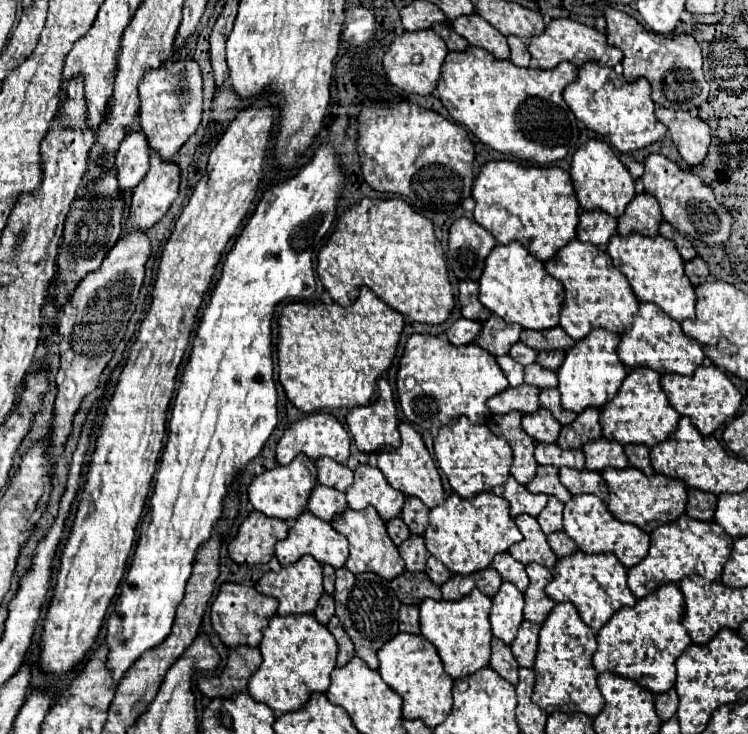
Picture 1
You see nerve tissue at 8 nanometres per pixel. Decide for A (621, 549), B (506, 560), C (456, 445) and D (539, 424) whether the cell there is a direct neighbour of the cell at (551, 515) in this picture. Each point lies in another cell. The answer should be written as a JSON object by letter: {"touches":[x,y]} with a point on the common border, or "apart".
{"A":{"touches":[562,517]},"B":"apart","C":"apart","D":"apart"}

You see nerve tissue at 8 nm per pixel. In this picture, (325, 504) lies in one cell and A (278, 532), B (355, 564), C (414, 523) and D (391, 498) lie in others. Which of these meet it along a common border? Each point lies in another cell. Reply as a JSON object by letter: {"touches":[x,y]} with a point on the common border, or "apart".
{"A":"apart","B":{"touches":[339,515]},"C":"apart","D":{"touches":[346,499]}}

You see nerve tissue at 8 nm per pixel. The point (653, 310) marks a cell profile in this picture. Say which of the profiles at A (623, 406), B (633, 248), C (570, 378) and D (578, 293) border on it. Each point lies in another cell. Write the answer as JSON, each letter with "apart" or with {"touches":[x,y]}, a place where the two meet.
{"A":{"touches":[649,368]},"B":{"touches":[661,310]},"C":{"touches":[618,355]},"D":{"touches":[633,319]}}

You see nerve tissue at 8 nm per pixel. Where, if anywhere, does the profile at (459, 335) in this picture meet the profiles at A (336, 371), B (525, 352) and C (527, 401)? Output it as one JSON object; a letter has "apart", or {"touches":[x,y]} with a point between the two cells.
{"A":"apart","B":"apart","C":"apart"}

